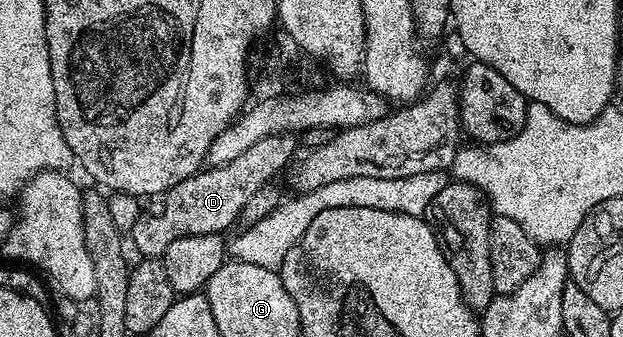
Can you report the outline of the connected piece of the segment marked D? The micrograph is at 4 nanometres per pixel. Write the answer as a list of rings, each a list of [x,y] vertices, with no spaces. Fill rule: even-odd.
[[[295,134],[268,135],[239,154],[234,161],[209,166],[178,181],[178,185],[164,192],[164,204],[161,205],[160,211],[154,212],[153,215],[142,213],[138,221],[134,221],[130,243],[132,239],[133,245],[141,251],[141,256],[160,257],[173,241],[178,241],[178,237],[227,232],[227,227],[239,220],[242,209],[255,197],[258,189],[273,182],[277,178],[276,173],[293,162],[292,154],[295,153],[296,147],[298,148],[298,139]]]

